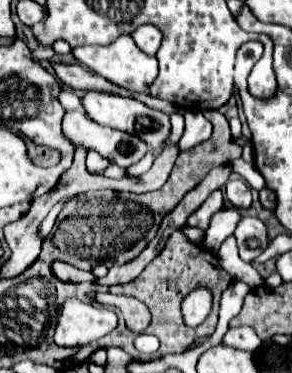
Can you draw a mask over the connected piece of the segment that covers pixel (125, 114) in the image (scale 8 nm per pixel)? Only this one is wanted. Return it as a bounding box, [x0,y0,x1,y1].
[81,91,169,149]

